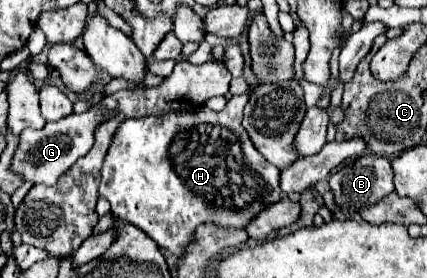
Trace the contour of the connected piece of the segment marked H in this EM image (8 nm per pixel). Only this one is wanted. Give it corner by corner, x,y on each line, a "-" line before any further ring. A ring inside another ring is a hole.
248,93
232,97
220,113
202,107
122,121
104,157
100,181
100,195
110,201
112,213
122,221
140,227
158,243
158,247
174,253
176,257
182,257
186,245
192,241
194,229
200,223
246,227
256,217
256,213
280,201
282,197
278,185
278,167
270,165
256,151
248,133
242,129
242,111
246,101

